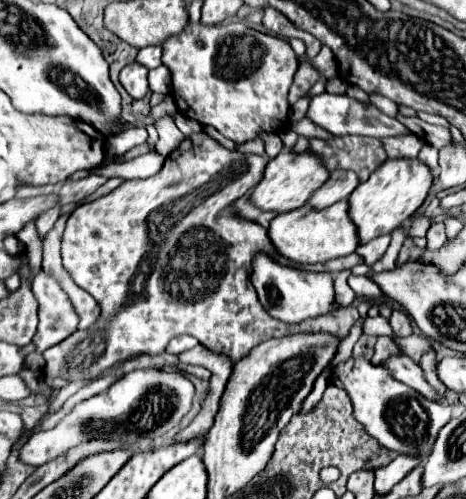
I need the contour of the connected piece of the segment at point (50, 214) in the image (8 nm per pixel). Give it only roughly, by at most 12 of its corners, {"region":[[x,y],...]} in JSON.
{"region":[[52,207],[36,220],[41,239],[52,229],[60,215],[60,207]]}

